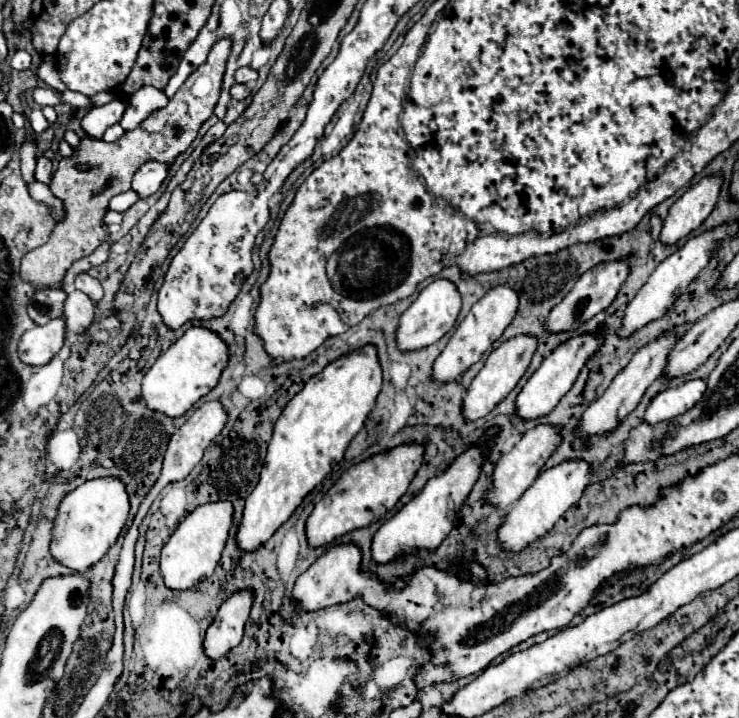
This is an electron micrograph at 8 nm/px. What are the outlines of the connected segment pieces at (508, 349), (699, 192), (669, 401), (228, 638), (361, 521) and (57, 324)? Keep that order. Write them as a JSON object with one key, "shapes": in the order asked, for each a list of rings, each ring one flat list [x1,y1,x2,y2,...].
{"shapes":[[[515,335,491,351,491,355,487,357,483,365,483,371,477,373,477,377,473,379,473,383,467,389,467,395,463,397,463,415,467,419,475,421,479,417,485,417,503,397,507,397,507,393,519,383,519,379,527,371,531,357,537,351,537,343,539,341,535,335]],[[709,175,703,177,697,185,689,187,669,209,661,231,661,241,677,243,681,237,695,231,717,205,721,185,723,181,719,175]],[[691,379,681,383,679,387,669,387,651,399,645,411,645,419,649,423,659,423,675,415,681,415,701,399,703,391,705,391,703,379]],[[241,589,223,601,215,621,209,625,205,635,205,653,211,659,219,659,229,649,239,645,243,627,249,619,253,597,255,595,251,589]],[[409,443,409,445,397,445,389,451,377,453,353,467,349,467,339,481,323,495,323,499,315,505,313,513,307,519,307,539,311,547,319,547,325,543,331,543,335,537,349,533,357,527,367,527,381,517,389,509,395,507,395,503,405,495,407,487,411,485,417,469,421,467,425,453,423,443]],[[57,317,45,325,35,325,27,331,19,343,19,357,27,365,45,365,49,363,65,341,65,319]]]}

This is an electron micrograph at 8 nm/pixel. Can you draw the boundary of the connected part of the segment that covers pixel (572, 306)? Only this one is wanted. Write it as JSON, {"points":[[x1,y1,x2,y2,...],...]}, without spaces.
{"points":[[621,257,617,261,607,261,607,263,597,263,595,267,591,267,587,273,583,273,579,277,579,281,575,283,575,287,565,295,565,299,551,311,549,319,547,319,547,329,551,333,559,333,559,331,573,331,577,329,583,321,591,319,593,315,597,315,599,311,607,309,611,305,611,301,615,299,619,287,625,283,629,275,629,261,627,257]]}

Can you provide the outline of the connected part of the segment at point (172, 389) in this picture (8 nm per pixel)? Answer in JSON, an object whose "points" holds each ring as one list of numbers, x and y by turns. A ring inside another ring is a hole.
{"points":[[189,327,183,337,179,337,145,373,143,399,153,411,163,411,169,417,179,417,219,383,223,369,229,365,229,359,231,349,219,333,207,327]]}

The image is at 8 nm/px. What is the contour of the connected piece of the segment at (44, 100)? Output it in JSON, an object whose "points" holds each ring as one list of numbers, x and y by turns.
{"points":[[35,87,33,91,33,101,37,105,57,105,59,103,59,95,53,91,53,89,41,89,41,87]]}

